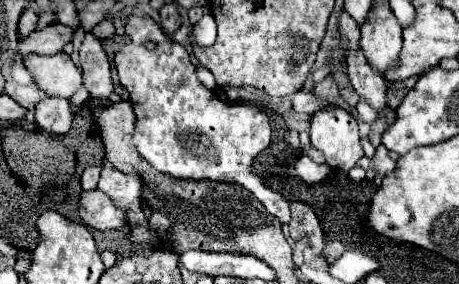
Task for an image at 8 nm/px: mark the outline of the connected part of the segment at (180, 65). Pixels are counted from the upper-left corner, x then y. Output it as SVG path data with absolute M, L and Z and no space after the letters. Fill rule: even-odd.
M130 16L126 34L132 38L116 52L116 70L120 84L130 92L130 100L138 118L134 144L142 158L172 178L212 180L240 184L252 192L270 214L280 222L290 222L288 202L264 186L254 172L252 160L270 144L272 130L268 116L256 106L226 104L196 78L188 52L164 36L162 28L150 16ZM154 40L156 48L148 50L144 42Z

